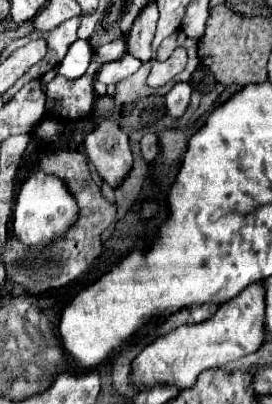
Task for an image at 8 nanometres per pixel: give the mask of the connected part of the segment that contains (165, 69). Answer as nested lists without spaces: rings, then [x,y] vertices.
[[[177,48],[163,62],[159,62],[157,58],[153,58],[153,68],[151,68],[151,74],[147,78],[147,84],[149,86],[163,86],[173,76],[177,76],[183,70],[183,66],[187,66],[187,52],[183,48]]]

